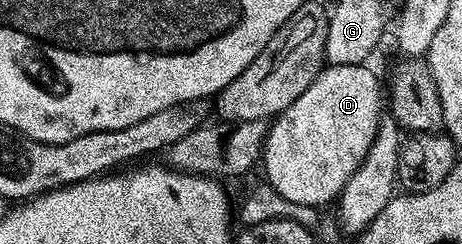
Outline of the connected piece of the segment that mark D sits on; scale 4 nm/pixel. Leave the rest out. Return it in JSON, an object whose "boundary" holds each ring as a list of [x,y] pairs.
{"boundary":[[[325,65],[320,75],[286,108],[271,119],[262,147],[263,177],[294,204],[323,208],[342,192],[358,164],[370,152],[380,127],[382,86],[367,65]]]}

